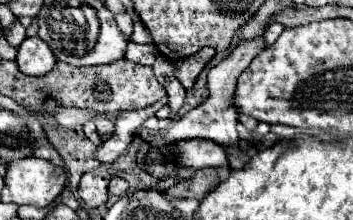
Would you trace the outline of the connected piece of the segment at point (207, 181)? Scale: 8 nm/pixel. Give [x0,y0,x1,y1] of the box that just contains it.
[166,168,220,200]

